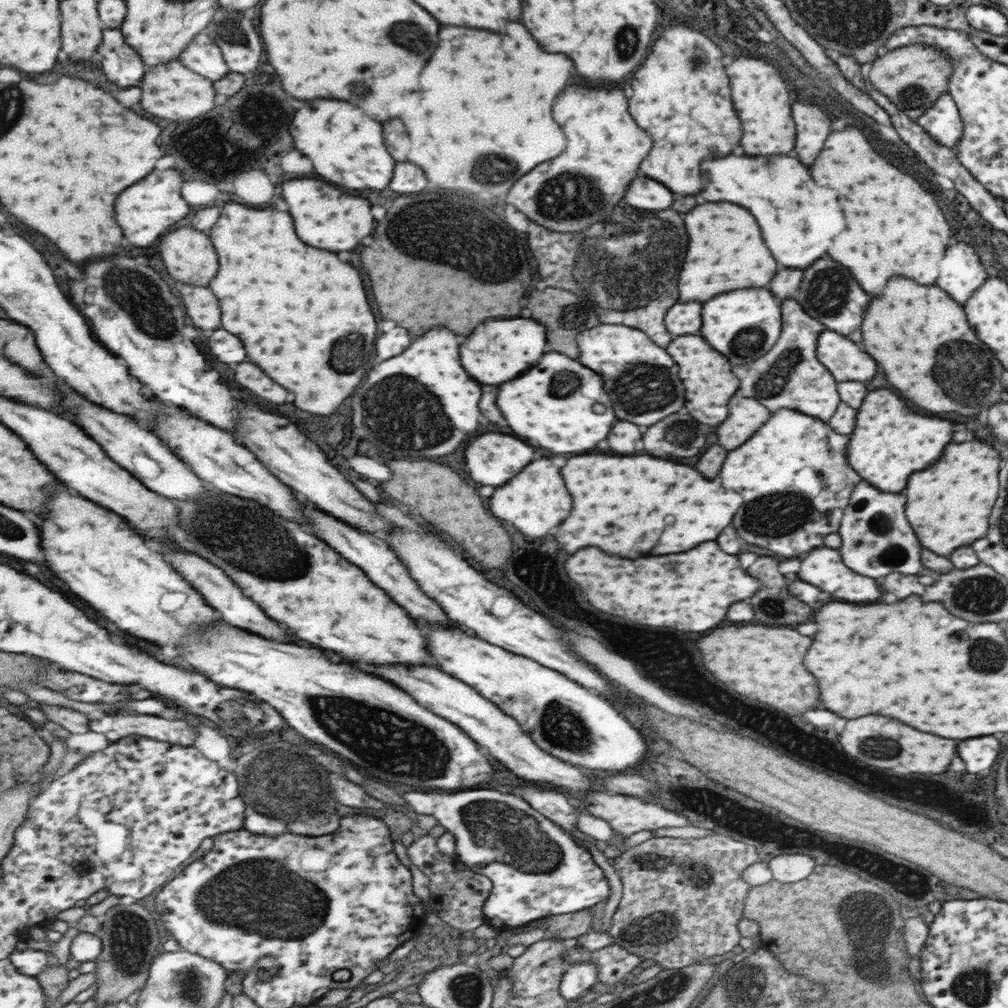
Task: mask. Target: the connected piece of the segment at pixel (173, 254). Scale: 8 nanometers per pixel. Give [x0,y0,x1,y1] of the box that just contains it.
[161,228,219,286]

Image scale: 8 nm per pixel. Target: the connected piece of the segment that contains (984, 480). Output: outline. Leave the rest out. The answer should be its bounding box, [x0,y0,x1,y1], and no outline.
[905,442,1003,556]

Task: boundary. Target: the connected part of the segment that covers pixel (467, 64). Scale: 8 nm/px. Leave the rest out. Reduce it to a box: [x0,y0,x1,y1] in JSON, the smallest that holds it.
[407,22,571,194]

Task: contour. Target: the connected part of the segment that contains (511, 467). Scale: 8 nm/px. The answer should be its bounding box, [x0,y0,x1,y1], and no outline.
[463,432,535,486]

